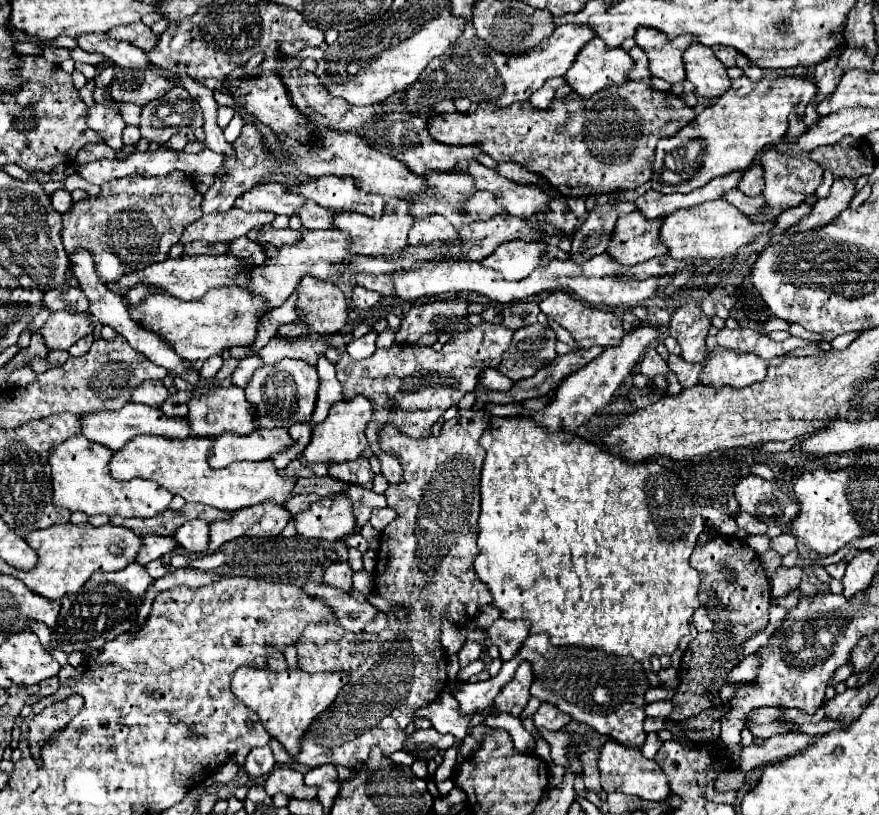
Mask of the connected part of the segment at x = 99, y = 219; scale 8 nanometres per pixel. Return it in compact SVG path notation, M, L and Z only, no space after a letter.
M170 172L170 176L126 176L102 184L98 196L74 202L64 214L62 240L66 252L70 248L84 246L94 262L98 278L110 284L124 276L126 272L142 270L150 264L168 258L170 246L174 246L184 228L202 216L200 202L202 194L188 196L184 192L192 190L192 182L182 172Z

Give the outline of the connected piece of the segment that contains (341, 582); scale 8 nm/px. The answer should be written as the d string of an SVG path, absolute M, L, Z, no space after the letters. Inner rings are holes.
M348 562L332 564L332 566L326 570L326 574L324 574L324 582L348 590L348 588L352 586L352 574L354 574L354 570L350 568Z

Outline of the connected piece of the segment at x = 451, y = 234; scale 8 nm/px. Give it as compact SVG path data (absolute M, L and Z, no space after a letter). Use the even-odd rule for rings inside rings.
M432 214L430 218L424 218L424 220L416 220L408 232L410 246L422 246L422 244L428 246L436 240L444 242L444 252L458 256L462 244L456 238L456 230L446 222L446 218L438 214Z

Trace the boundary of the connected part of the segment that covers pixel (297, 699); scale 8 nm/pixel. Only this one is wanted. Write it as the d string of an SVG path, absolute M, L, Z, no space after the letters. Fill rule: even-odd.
M242 666L232 678L232 692L250 710L258 712L270 736L276 738L294 758L294 752L298 752L298 740L302 732L306 732L306 728L314 722L314 716L320 716L334 702L340 688L348 684L348 678L350 676L346 672L308 674L302 668L294 670L286 668L282 672L274 672L268 666L266 668Z

